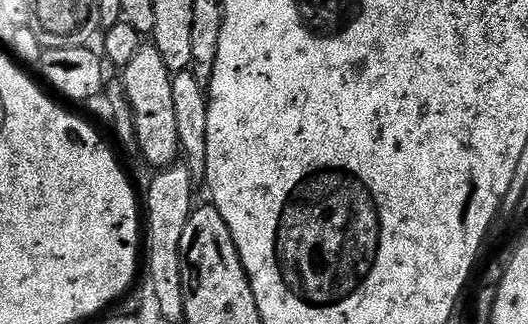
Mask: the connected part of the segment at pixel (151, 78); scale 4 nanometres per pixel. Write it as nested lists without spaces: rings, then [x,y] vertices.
[[[142,44],[140,51],[123,67],[123,88],[134,113],[138,145],[150,167],[174,164],[179,157],[179,133],[176,130],[175,106],[172,98],[173,78],[163,63],[163,55],[152,44]]]

